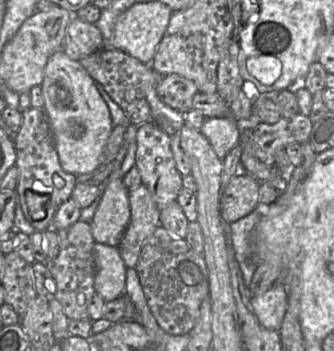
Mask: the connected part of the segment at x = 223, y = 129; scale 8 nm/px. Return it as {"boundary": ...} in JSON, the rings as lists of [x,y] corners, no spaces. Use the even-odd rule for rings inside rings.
{"boundary":[[[231,116],[206,118],[200,131],[221,159],[240,142],[238,121]]]}

